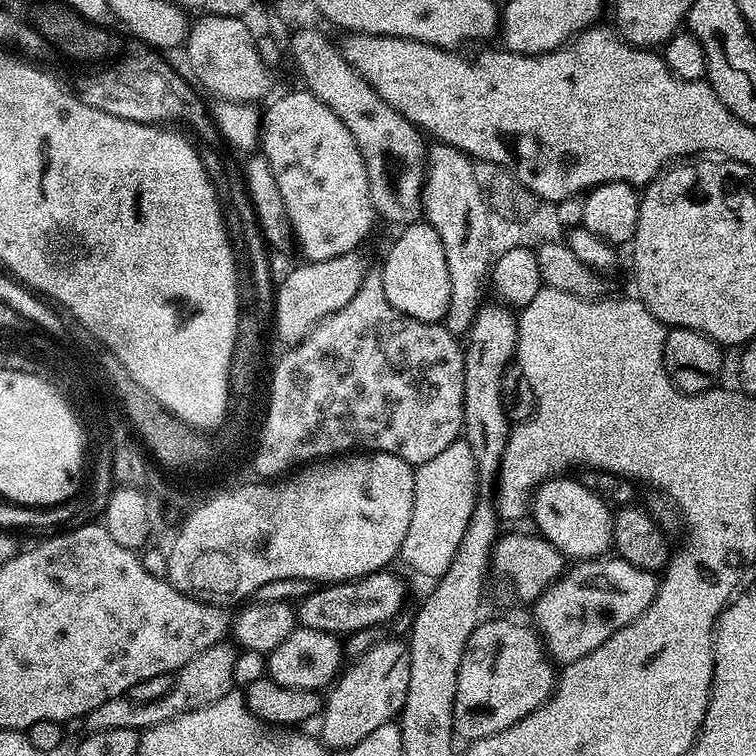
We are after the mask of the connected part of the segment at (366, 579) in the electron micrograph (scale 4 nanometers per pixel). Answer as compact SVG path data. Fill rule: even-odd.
M392 570L372 572L355 580L341 580L313 590L295 605L296 618L301 628L322 630L333 634L357 632L363 628L376 628L395 621L401 615L404 604L404 584ZM341 632L341 633L340 633Z

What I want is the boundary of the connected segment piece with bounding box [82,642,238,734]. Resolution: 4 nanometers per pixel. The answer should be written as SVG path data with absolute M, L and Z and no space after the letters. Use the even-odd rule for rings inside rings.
M231 643L229 644L215 644L210 646L210 650L202 650L198 658L190 658L190 662L186 662L186 666L182 666L180 671L175 673L172 689L158 700L141 700L123 695L110 698L110 702L102 702L102 706L94 706L94 710L90 710L82 717L83 731L90 733L125 728L143 734L154 726L162 726L162 722L173 720L179 713L193 712L202 706L218 702L218 698L222 698L234 688L234 666L238 652Z

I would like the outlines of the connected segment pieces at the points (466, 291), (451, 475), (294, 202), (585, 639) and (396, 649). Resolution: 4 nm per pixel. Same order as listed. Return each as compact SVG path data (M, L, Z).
M432 142L426 148L426 175L424 178L424 207L423 215L434 230L438 230L438 238L442 238L442 250L446 250L446 270L450 270L450 306L443 318L444 327L457 338L467 337L472 331L472 323L476 311L482 306L480 295L486 292L486 281L490 276L490 269L494 263L492 252L492 224L490 209L486 193L481 188L476 177L476 168L473 161L454 146Z
M464 439L456 440L442 454L416 468L414 478L414 510L410 514L410 530L400 547L399 559L405 560L420 576L439 578L446 574L446 566L466 534L472 506L478 496L476 468L472 465L470 446Z
M299 90L280 96L268 109L262 112L262 131L259 143L262 155L274 170L274 182L282 190L282 202L286 204L286 214L292 223L295 247L305 261L329 260L347 252L357 251L360 244L372 232L372 223L378 217L370 198L370 182L366 178L366 162L342 118L326 106L313 92Z
M597 558L573 563L559 580L531 605L532 620L545 649L563 666L598 650L606 638L630 626L654 602L658 576L619 558Z
M379 639L370 651L349 664L352 665L349 668L347 665L339 679L331 685L318 720L318 736L328 750L352 748L362 742L366 734L378 730L378 726L399 717L406 702L406 690L410 686L410 658L403 639Z

